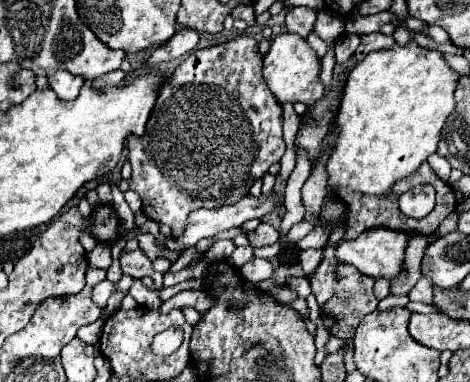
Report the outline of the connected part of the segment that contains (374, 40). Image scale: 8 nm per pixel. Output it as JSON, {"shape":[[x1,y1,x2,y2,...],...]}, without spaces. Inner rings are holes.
{"shape":[[372,32,372,34,362,34,360,36,360,46,358,46,358,52,356,52,356,58,362,60,366,54,374,52,374,50,382,50,382,48,390,48,394,44,394,38,392,36,384,36,380,32]]}

